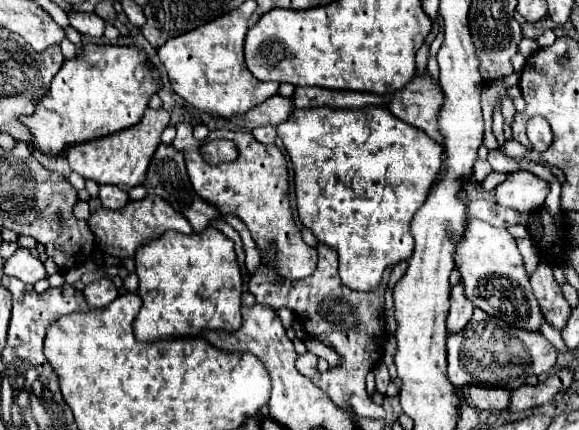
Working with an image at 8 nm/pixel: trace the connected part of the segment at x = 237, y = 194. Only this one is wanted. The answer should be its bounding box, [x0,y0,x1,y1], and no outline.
[172,123,318,281]

